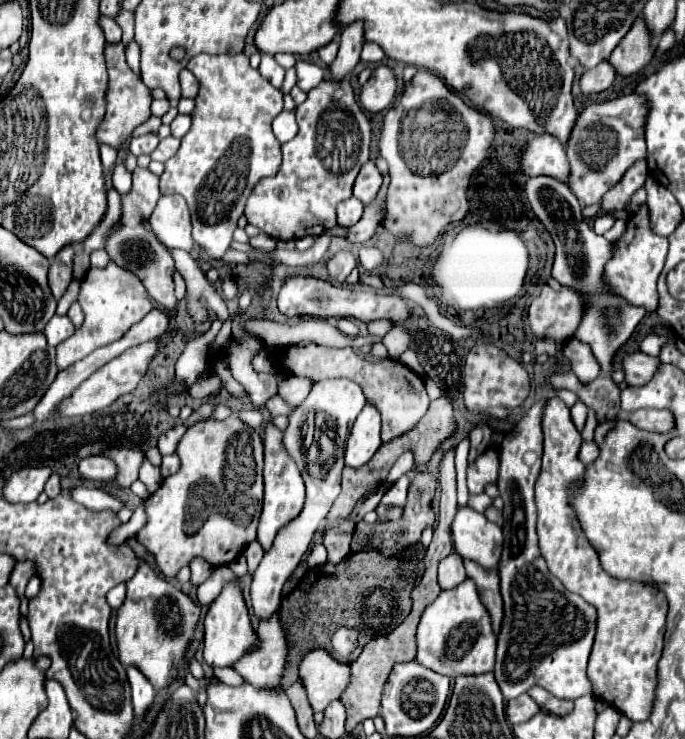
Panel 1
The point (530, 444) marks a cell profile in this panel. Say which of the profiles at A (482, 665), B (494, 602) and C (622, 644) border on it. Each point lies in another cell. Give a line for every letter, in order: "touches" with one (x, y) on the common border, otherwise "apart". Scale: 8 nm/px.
A: touches (495, 654)
B: touches (502, 602)
C: touches (545, 560)

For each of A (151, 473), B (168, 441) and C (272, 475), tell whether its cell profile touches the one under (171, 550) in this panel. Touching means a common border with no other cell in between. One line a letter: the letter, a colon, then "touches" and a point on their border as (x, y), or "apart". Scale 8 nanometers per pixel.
A: touches (157, 488)
B: touches (181, 440)
C: touches (262, 488)

